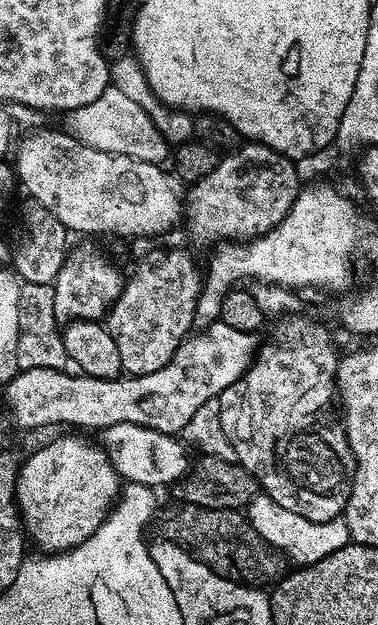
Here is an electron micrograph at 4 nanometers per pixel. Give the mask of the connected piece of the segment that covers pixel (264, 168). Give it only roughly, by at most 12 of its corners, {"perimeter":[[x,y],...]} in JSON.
{"perimeter":[[245,141],[186,190],[200,242],[278,228],[297,163]]}

